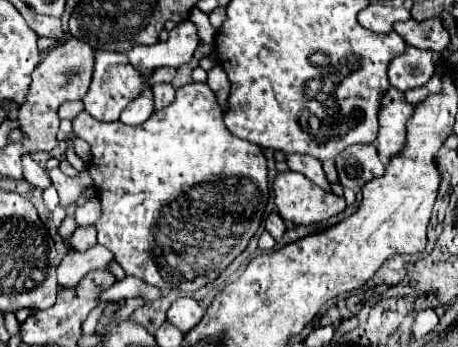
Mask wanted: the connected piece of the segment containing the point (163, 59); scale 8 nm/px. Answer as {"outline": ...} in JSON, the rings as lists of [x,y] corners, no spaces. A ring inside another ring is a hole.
{"outline":[[[191,20],[179,22],[171,32],[167,42],[157,42],[153,46],[135,46],[127,52],[127,58],[135,70],[149,76],[161,66],[181,66],[187,64],[199,46],[197,26]]]}

